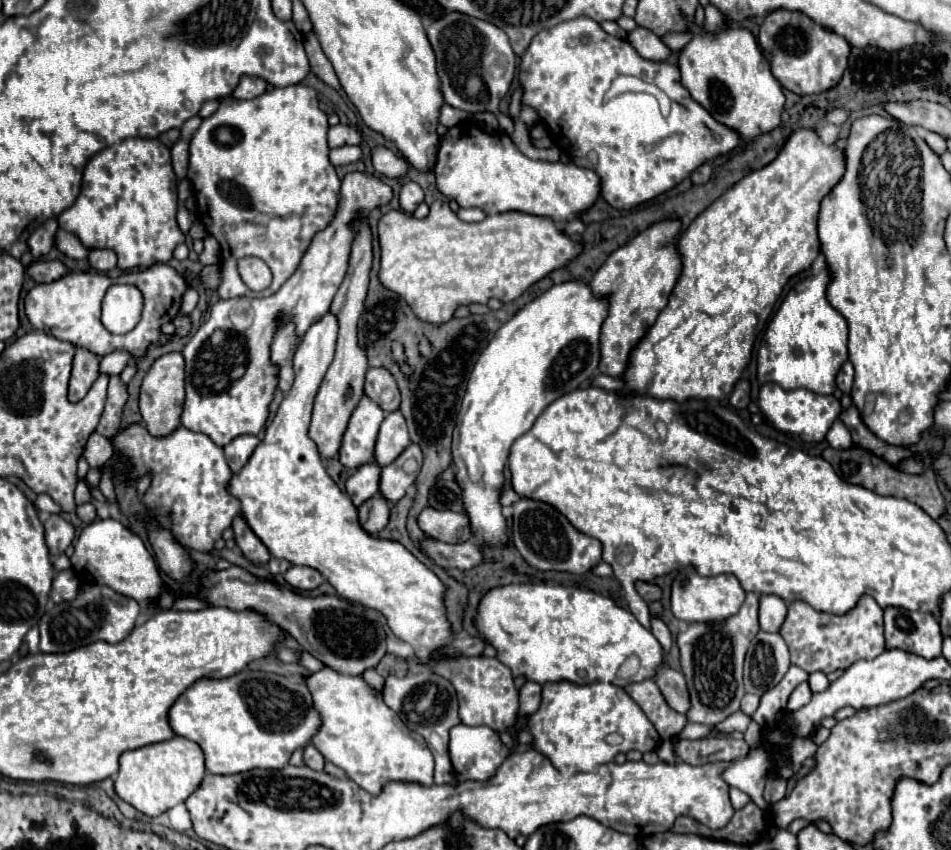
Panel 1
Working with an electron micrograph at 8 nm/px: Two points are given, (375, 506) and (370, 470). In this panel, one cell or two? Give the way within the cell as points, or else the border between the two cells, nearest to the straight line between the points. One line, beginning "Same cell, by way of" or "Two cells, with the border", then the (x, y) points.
Two cells, with the border (358, 508), (364, 501), (374, 497), (379, 492)

